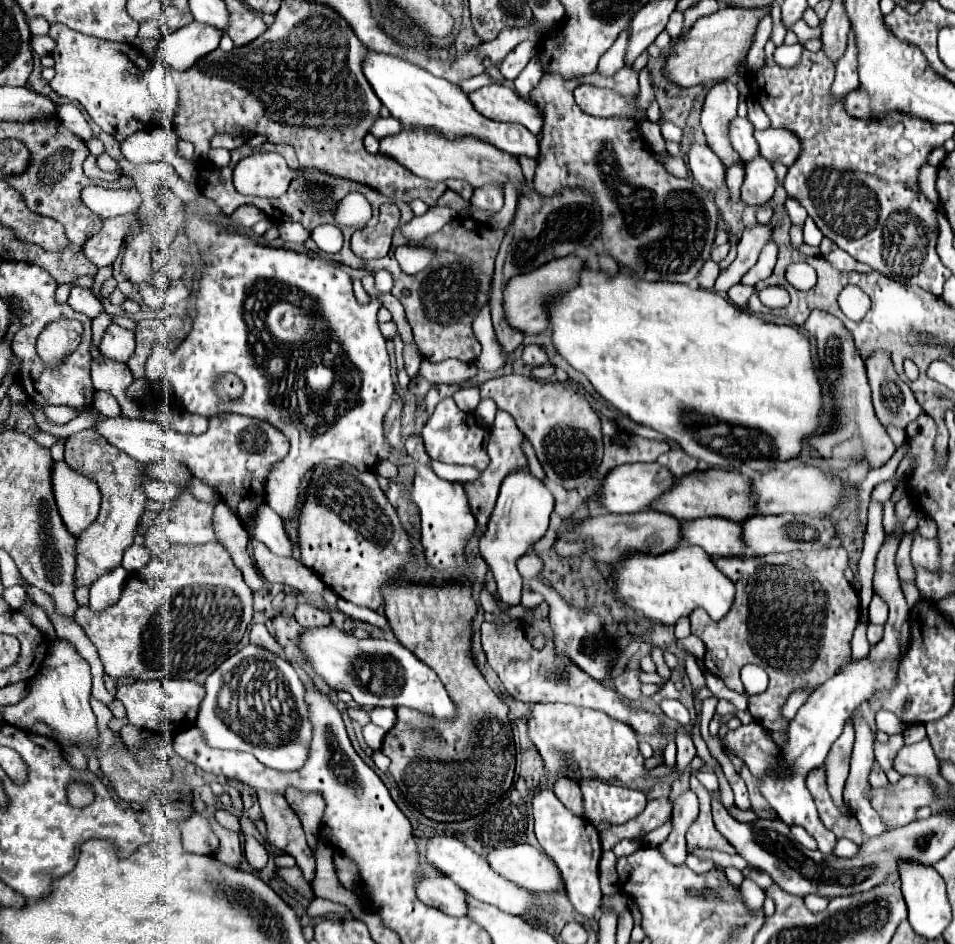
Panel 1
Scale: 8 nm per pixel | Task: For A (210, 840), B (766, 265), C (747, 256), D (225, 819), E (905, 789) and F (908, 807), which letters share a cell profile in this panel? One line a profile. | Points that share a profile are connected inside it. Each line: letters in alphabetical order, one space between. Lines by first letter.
A
B
C
D
E F

